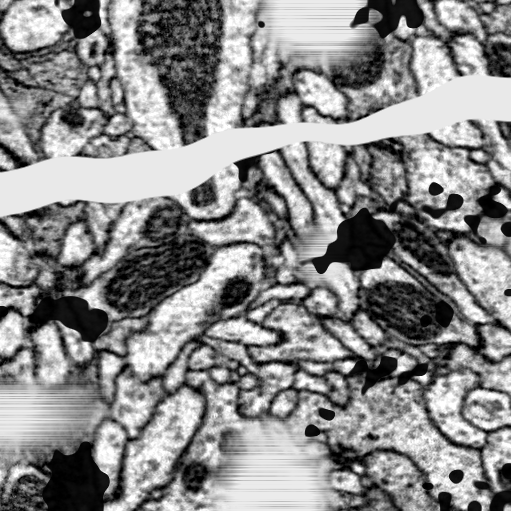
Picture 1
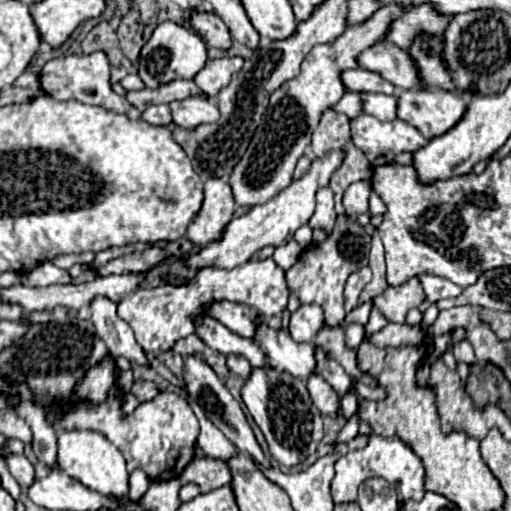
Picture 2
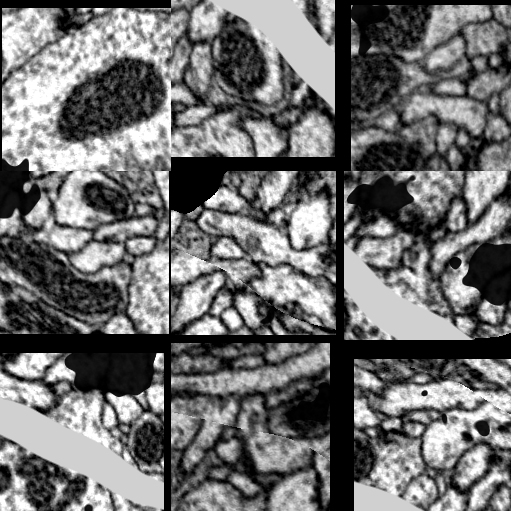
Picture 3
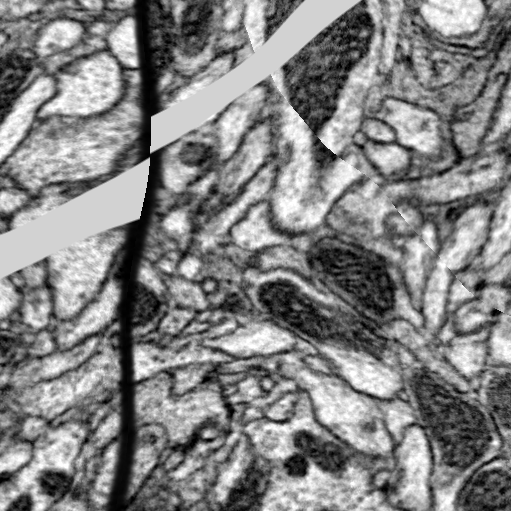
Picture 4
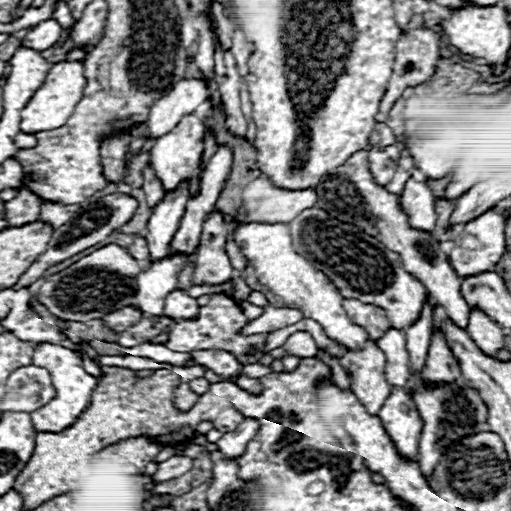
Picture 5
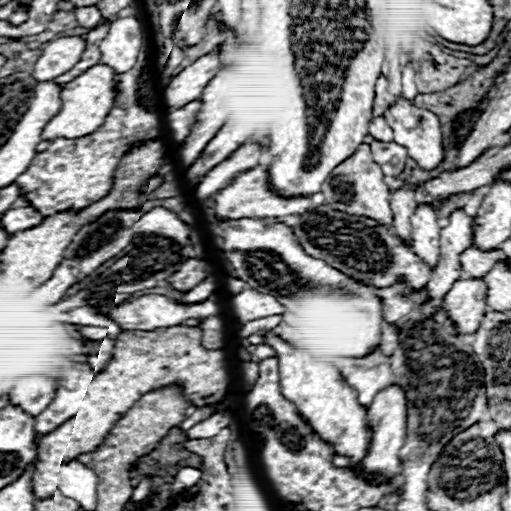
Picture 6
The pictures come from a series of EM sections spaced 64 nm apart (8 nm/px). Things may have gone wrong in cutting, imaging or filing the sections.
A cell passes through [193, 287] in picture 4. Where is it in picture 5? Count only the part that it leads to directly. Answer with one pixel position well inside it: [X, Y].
[180, 305]

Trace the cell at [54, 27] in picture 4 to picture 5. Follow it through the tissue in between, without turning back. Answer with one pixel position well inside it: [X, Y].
[45, 35]

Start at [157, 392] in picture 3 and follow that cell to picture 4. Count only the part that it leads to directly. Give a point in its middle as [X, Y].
[256, 338]

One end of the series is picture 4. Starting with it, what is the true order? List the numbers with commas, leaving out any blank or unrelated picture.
4, 6, 1, 5, 2, 3

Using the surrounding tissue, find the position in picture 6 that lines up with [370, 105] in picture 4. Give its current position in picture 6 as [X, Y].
[372, 98]

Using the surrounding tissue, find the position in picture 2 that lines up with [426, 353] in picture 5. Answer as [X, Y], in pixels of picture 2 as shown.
[360, 72]

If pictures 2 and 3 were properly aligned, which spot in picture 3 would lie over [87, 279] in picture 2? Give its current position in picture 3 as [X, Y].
[260, 363]

